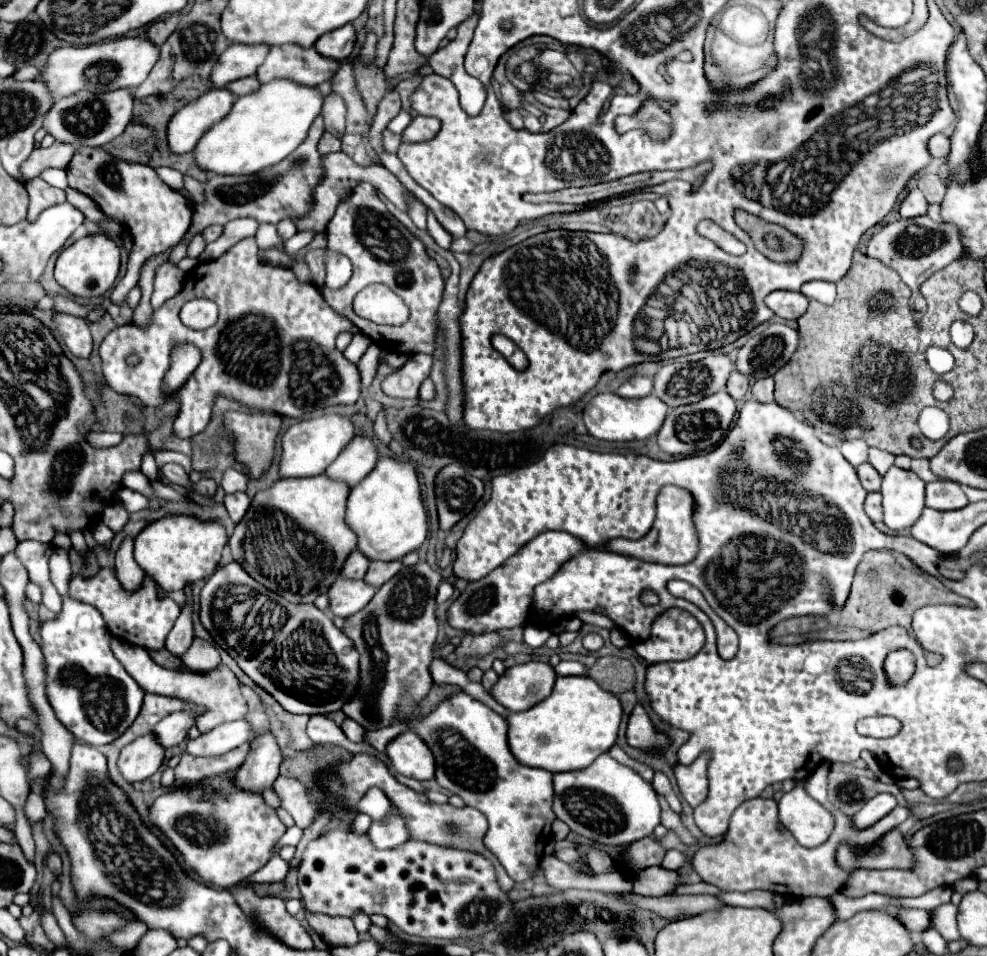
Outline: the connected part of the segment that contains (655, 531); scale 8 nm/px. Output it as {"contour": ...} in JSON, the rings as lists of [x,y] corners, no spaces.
{"contour":[[[664,486],[656,498],[656,520],[646,536],[640,540],[624,540],[616,538],[610,542],[610,548],[618,554],[630,554],[634,558],[646,562],[662,562],[662,564],[688,564],[698,554],[698,536],[692,522],[694,500],[692,494],[678,486]]]}

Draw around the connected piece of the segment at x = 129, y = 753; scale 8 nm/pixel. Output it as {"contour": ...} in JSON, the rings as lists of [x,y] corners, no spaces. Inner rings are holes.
{"contour":[[[148,734],[136,738],[122,750],[118,766],[128,782],[142,782],[160,768],[162,760],[164,760],[164,746],[160,746],[154,734]]]}

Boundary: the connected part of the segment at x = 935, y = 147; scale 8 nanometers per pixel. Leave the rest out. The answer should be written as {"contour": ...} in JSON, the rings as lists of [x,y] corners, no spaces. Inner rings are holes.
{"contour":[[[936,134],[928,140],[928,150],[932,158],[944,158],[950,152],[950,140],[944,134]]]}

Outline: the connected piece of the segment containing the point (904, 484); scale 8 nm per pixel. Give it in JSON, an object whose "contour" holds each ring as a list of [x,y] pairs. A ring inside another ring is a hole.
{"contour":[[[892,466],[882,480],[884,524],[890,530],[910,528],[924,508],[924,482],[912,472]]]}

